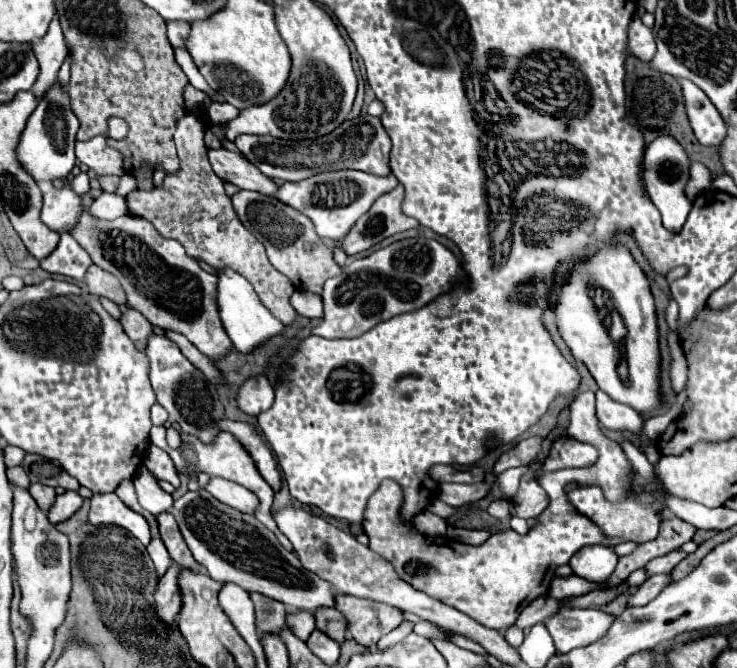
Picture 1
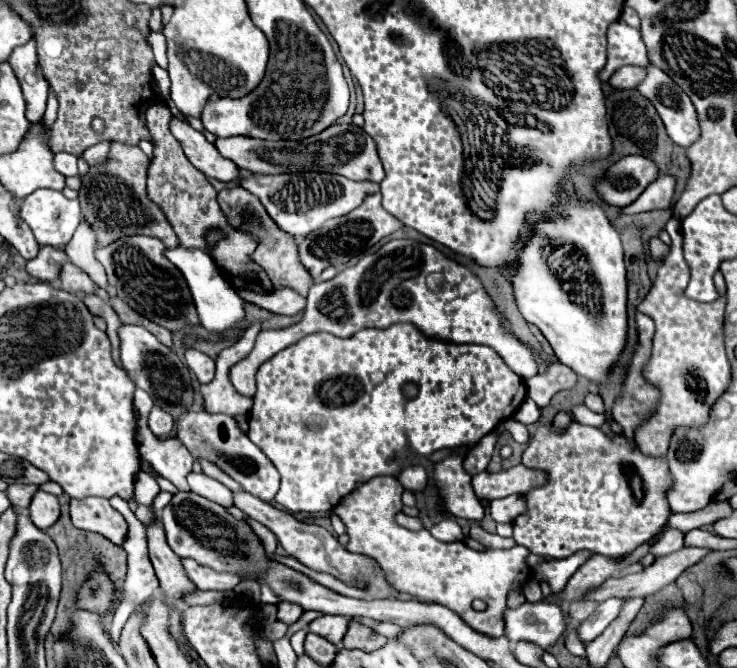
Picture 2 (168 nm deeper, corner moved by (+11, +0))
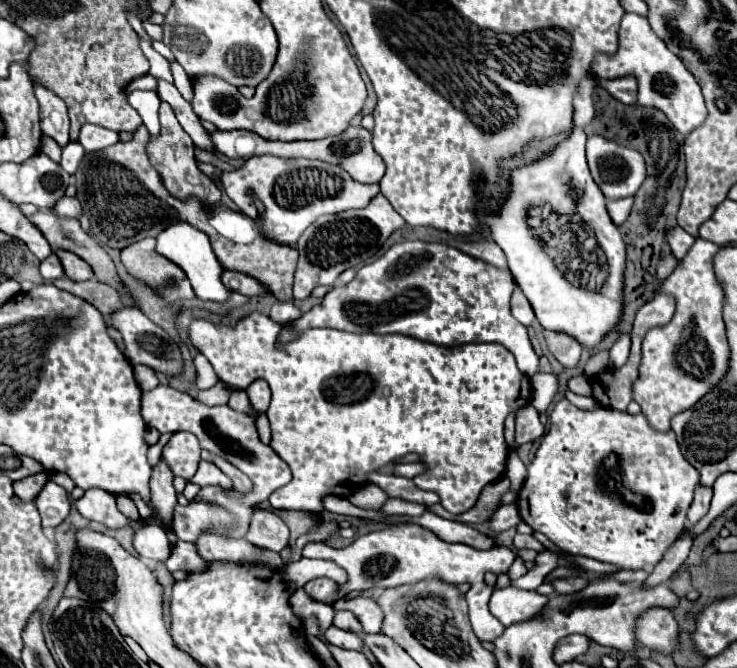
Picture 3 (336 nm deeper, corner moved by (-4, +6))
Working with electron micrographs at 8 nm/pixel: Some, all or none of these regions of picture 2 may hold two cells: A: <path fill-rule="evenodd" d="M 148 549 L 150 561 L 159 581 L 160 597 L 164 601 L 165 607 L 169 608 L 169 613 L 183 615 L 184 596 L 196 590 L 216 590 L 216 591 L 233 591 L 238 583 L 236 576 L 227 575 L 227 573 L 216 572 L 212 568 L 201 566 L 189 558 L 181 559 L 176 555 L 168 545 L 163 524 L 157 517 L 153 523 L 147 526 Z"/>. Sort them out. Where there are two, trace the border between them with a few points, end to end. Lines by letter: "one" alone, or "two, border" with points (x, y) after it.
A: two, border (181, 559), (180, 561), (187, 577), (198, 589)

